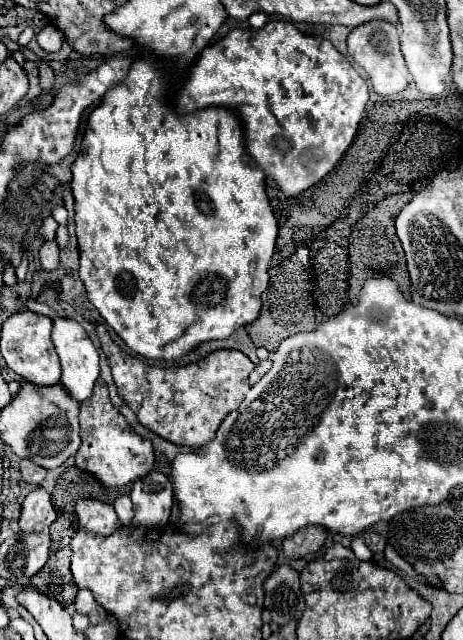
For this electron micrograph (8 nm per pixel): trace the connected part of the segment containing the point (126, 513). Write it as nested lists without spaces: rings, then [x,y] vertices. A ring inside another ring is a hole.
[[[120,495],[120,497],[114,501],[114,509],[116,509],[120,521],[122,521],[124,525],[130,525],[132,515],[134,515],[134,513],[132,513],[132,501],[130,501],[130,497],[128,497],[128,495]]]

